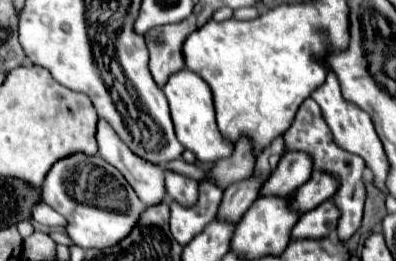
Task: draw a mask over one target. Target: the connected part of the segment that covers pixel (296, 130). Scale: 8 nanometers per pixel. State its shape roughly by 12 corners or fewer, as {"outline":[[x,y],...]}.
{"outline":[[313,98],[283,134],[313,170],[339,178],[331,202],[347,240],[363,218],[365,162],[341,150]]}

